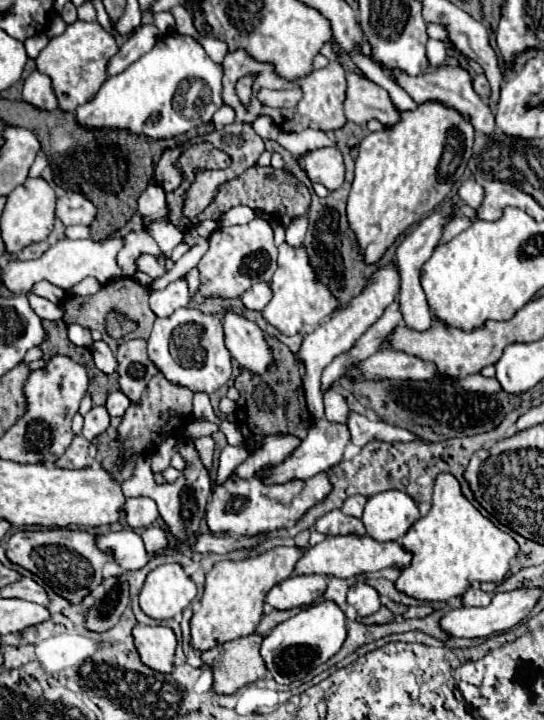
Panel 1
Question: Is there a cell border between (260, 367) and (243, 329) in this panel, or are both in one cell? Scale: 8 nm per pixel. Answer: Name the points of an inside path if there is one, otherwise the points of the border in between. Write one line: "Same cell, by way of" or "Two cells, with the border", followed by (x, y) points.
Same cell, by way of (246, 339)

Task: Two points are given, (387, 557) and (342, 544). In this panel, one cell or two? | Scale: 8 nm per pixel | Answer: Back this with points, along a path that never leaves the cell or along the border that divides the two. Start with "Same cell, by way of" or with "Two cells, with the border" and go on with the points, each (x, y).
Same cell, by way of (376, 566)

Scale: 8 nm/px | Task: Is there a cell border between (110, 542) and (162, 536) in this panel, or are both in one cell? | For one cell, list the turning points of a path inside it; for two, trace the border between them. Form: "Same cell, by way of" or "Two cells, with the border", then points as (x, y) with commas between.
Two cells, with the border (140, 531), (141, 539), (144, 539), (145, 547), (148, 548), (150, 552), (162, 551), (162, 548), (165, 548), (167, 547), (167, 545), (170, 544)

